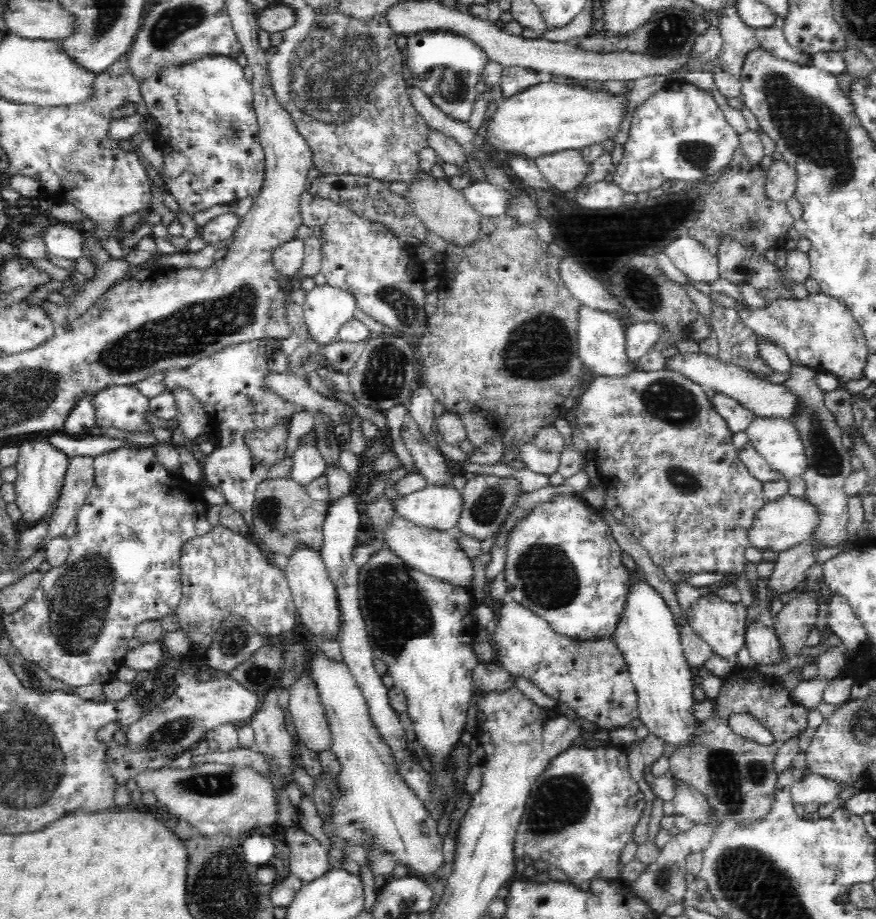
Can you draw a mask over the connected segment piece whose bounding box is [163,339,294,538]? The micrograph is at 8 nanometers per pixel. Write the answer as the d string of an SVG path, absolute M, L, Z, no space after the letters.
M263 339L242 344L228 345L210 356L197 360L185 369L171 369L163 373L167 390L181 388L196 397L218 430L217 447L203 467L207 487L216 489L226 498L226 504L232 506L244 517L251 530L250 538L255 534L253 529L253 505L255 491L262 480L287 478L292 472L293 458L286 459L276 466L256 467L252 463L248 449L244 444L244 433L248 429L271 427L280 417L292 416L293 404L284 402L279 396L263 390L264 377L269 373L265 357Z

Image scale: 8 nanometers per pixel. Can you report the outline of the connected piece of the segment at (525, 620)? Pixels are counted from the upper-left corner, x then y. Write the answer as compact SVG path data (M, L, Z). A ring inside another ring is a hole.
M508 601L500 608L491 640L496 663L512 676L536 684L548 698L567 704L579 718L600 728L614 730L639 717L638 695L622 651L612 636L580 640L552 629L552 625L530 608Z

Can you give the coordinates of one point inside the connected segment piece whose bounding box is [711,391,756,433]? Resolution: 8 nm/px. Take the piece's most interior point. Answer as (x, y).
(738, 417)

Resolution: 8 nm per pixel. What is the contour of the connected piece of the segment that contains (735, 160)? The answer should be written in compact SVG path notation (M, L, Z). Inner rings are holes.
M738 144L728 164L716 173L716 182L708 184L702 196L702 210L688 233L714 256L718 255L718 248L724 238L741 244L749 256L764 254L770 248L776 248L780 242L788 239L786 232L793 228L795 220L784 201L770 199L766 195L766 177L767 170L760 167L760 162L748 158L742 145Z

